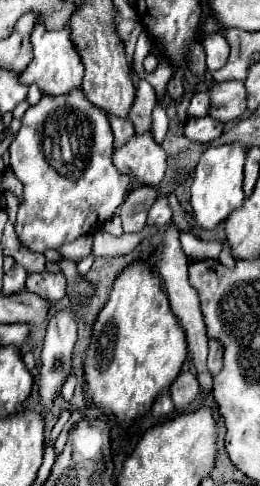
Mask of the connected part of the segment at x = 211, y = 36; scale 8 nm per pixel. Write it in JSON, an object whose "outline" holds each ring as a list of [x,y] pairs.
{"outline":[[[205,33],[201,45],[207,55],[207,69],[213,73],[215,69],[223,67],[223,63],[227,61],[227,55],[229,55],[229,47],[225,43],[225,37],[219,33]]]}

